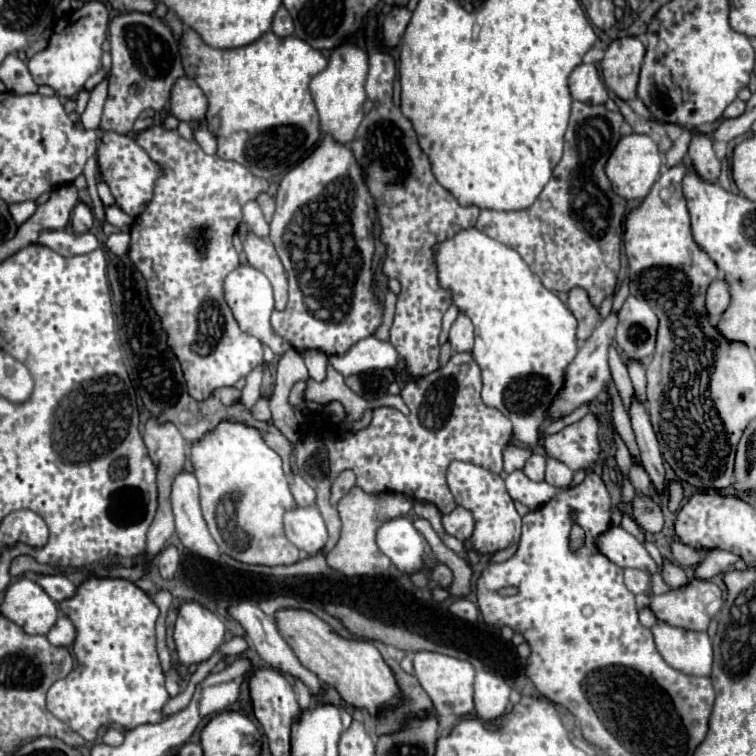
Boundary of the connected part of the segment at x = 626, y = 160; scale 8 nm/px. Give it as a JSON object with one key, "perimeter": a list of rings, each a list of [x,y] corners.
{"perimeter":[[[630,134],[630,136],[622,136],[614,152],[610,154],[606,162],[606,176],[612,182],[612,188],[616,190],[616,194],[620,194],[626,200],[636,200],[636,198],[648,196],[652,184],[660,176],[660,166],[662,166],[660,152],[654,140],[644,134]]]}

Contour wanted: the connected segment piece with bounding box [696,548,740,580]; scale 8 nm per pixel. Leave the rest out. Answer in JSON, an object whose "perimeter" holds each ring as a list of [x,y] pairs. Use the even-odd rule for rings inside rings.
{"perimeter":[[[710,550],[710,554],[700,562],[700,566],[696,568],[696,578],[700,580],[708,580],[716,574],[722,574],[726,570],[730,570],[736,562],[740,560],[738,554],[728,552],[728,550]]]}

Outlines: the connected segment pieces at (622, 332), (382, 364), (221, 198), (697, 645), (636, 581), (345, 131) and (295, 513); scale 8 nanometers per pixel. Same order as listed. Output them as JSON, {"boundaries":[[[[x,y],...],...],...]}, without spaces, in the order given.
{"boundaries":[[[[628,296],[622,310],[618,312],[618,328],[616,328],[616,344],[630,358],[648,358],[654,354],[658,330],[658,316],[654,310],[634,296]]],[[[368,336],[356,342],[346,354],[330,358],[330,364],[342,374],[358,374],[372,368],[392,368],[396,364],[396,350],[390,342],[380,342],[374,336]]],[[[152,126],[136,136],[136,142],[146,150],[146,154],[162,168],[162,176],[154,184],[154,198],[146,210],[136,218],[130,232],[130,250],[134,266],[146,278],[148,300],[156,314],[160,316],[162,328],[168,336],[168,346],[176,354],[184,380],[188,384],[188,394],[194,400],[208,400],[214,390],[234,386],[240,378],[248,376],[262,360],[262,344],[258,338],[242,332],[224,302],[222,282],[238,262],[238,252],[232,246],[232,236],[240,224],[242,206],[248,200],[256,200],[258,194],[268,190],[268,182],[252,176],[238,162],[222,160],[218,156],[208,156],[196,142],[188,142],[176,136],[176,130],[164,130],[162,126]]],[[[656,622],[652,626],[654,642],[662,658],[676,670],[694,676],[710,676],[712,642],[708,634]]],[[[626,568],[624,570],[624,582],[632,594],[642,594],[650,588],[650,572],[638,570],[638,568]]],[[[352,42],[352,46],[340,46],[340,50],[334,50],[326,70],[314,76],[310,82],[310,94],[320,114],[320,130],[322,134],[330,134],[340,144],[352,142],[356,128],[364,118],[362,104],[366,100],[364,92],[366,74],[368,74],[368,56],[360,46]]],[[[296,506],[284,514],[284,532],[288,540],[310,556],[318,554],[328,532],[320,512],[314,506]]]]}

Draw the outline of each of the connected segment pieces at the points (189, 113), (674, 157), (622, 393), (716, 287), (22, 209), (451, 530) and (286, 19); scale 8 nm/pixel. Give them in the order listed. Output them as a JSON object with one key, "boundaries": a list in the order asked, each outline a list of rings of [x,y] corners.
{"boundaries":[[[[182,76],[176,80],[176,86],[172,88],[172,98],[170,98],[170,114],[178,118],[180,122],[190,122],[190,120],[204,120],[204,114],[208,110],[206,96],[202,90],[196,86],[196,82],[188,76]]],[[[682,130],[682,134],[680,134],[678,140],[674,142],[674,146],[666,152],[666,164],[668,164],[668,166],[676,166],[676,164],[680,164],[680,162],[684,160],[692,136],[694,136],[694,130]]],[[[614,346],[608,348],[608,358],[610,358],[610,370],[612,370],[612,382],[618,390],[618,396],[622,398],[622,404],[626,410],[630,410],[632,406],[632,396],[634,396],[634,386],[632,386],[632,380],[628,376],[628,368],[626,364],[622,362],[618,350]]],[[[722,278],[714,280],[708,286],[708,292],[706,292],[706,312],[708,312],[708,318],[712,322],[716,322],[716,318],[726,310],[728,302],[730,302],[730,294],[728,294],[726,282]]],[[[32,202],[12,204],[12,206],[10,206],[10,214],[12,214],[12,218],[14,218],[16,224],[22,224],[24,220],[28,220],[28,218],[34,214],[34,210],[32,210]]],[[[456,506],[450,514],[442,516],[442,524],[446,528],[446,534],[458,538],[458,540],[470,540],[472,532],[474,532],[474,516],[470,510]]],[[[282,6],[276,16],[274,16],[274,22],[272,22],[272,32],[280,38],[286,38],[286,36],[292,36],[294,34],[294,24],[292,24],[292,18],[288,14],[288,10]]]]}

